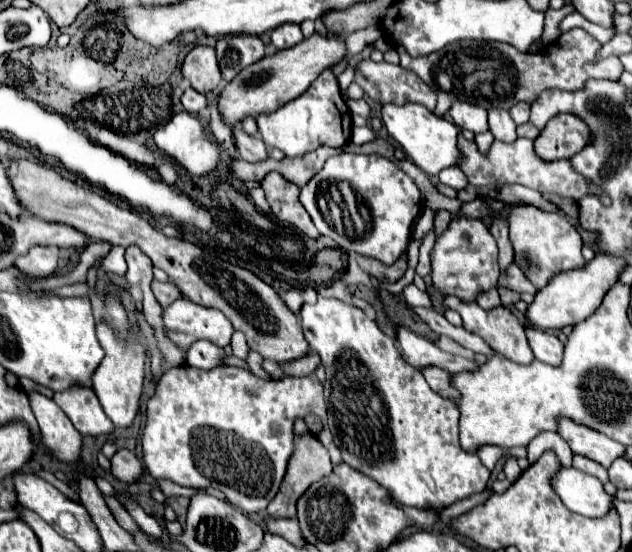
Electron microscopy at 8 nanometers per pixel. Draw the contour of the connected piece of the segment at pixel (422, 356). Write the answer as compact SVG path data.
M401 326L397 330L397 348L403 354L403 358L413 366L413 368L423 368L423 366L437 366L447 370L449 374L459 374L459 372L475 372L479 366L471 358L465 356L451 356L437 348L431 340L415 334L413 330Z

